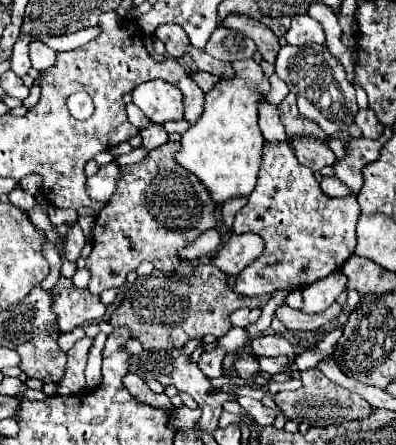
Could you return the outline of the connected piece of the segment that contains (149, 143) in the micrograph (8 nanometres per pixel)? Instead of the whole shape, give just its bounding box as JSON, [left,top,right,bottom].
[141,124,167,150]

